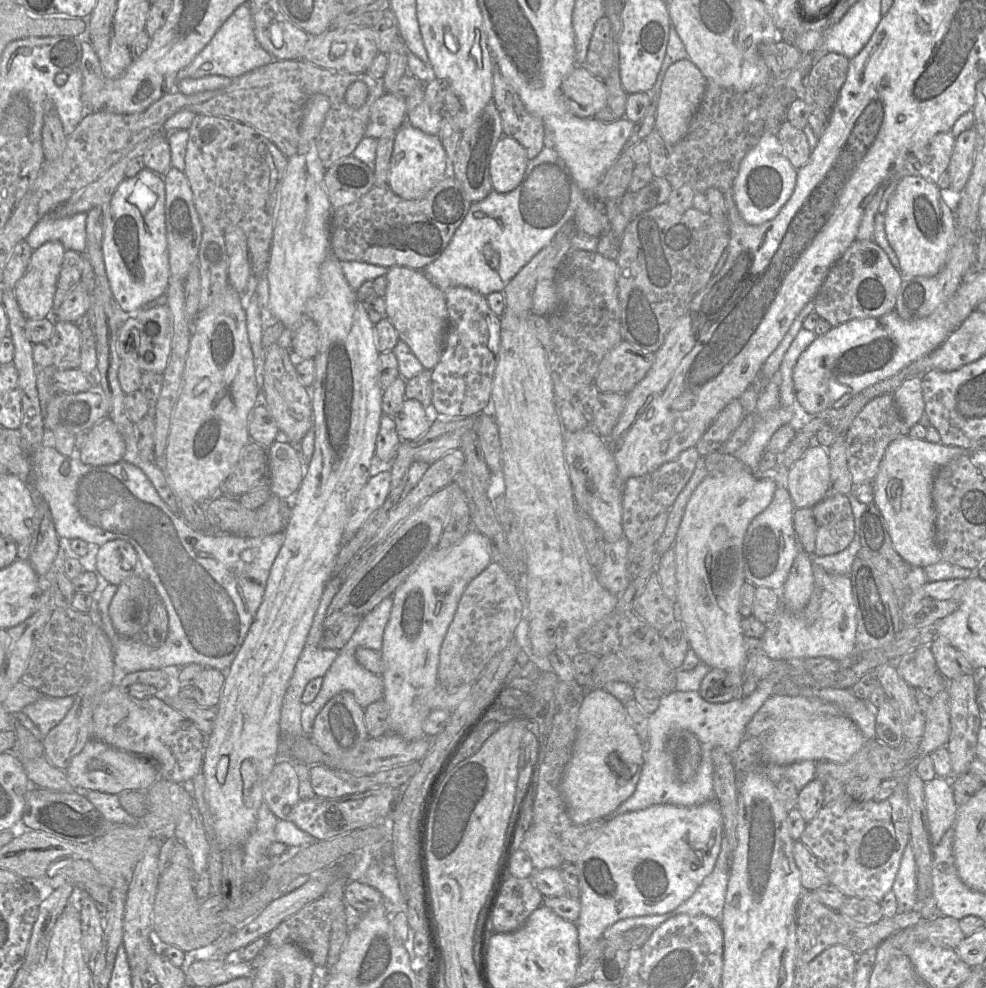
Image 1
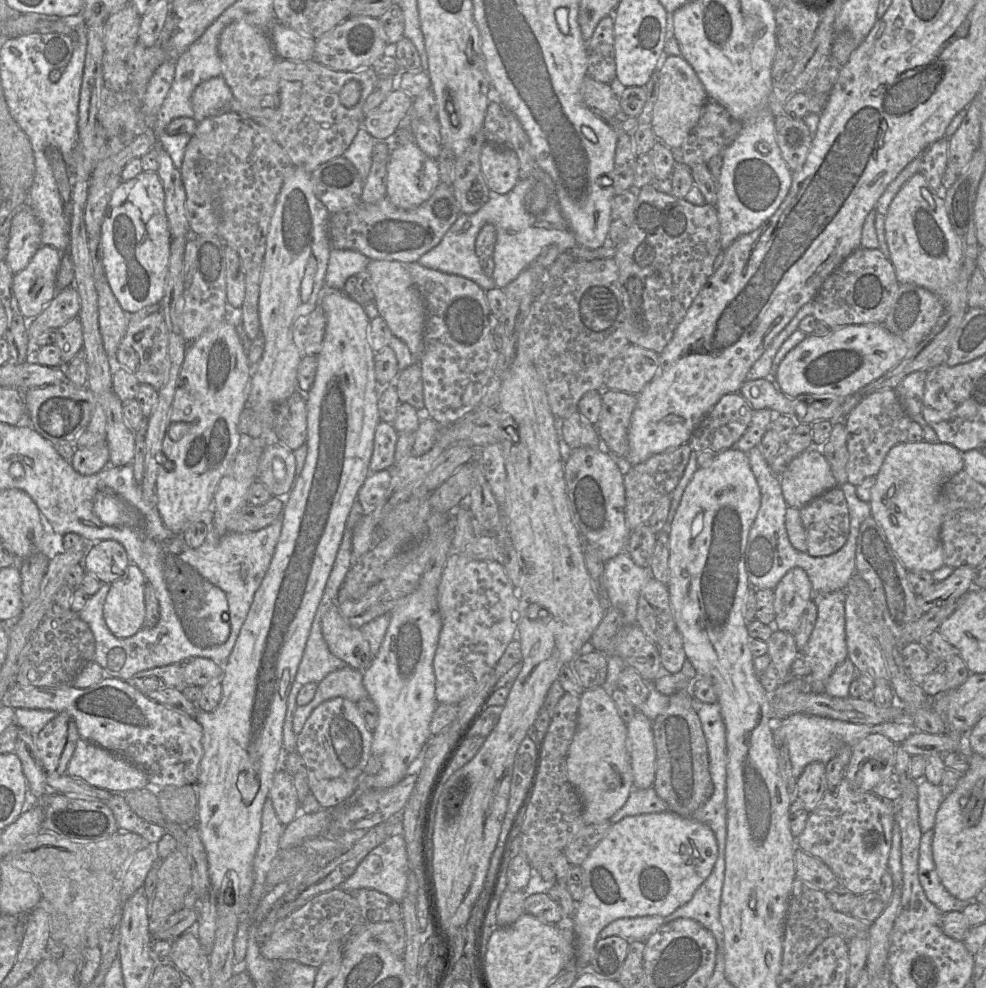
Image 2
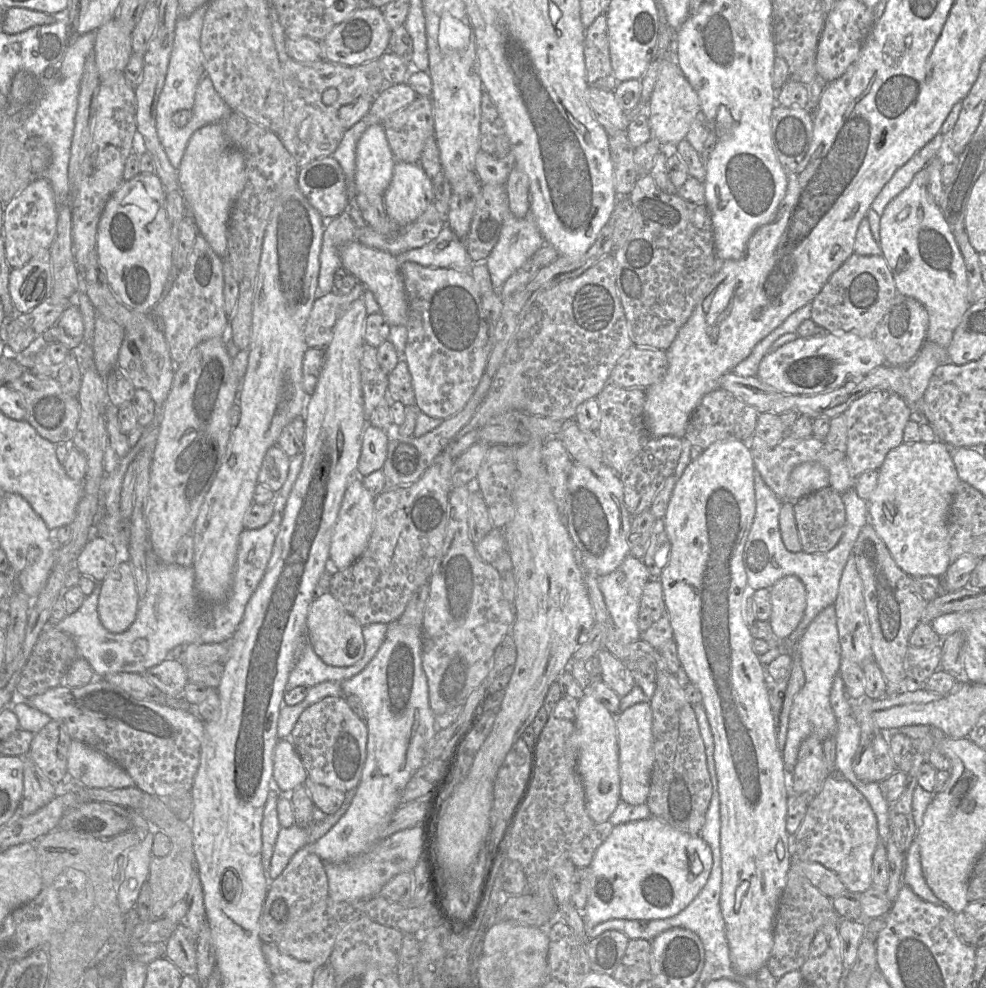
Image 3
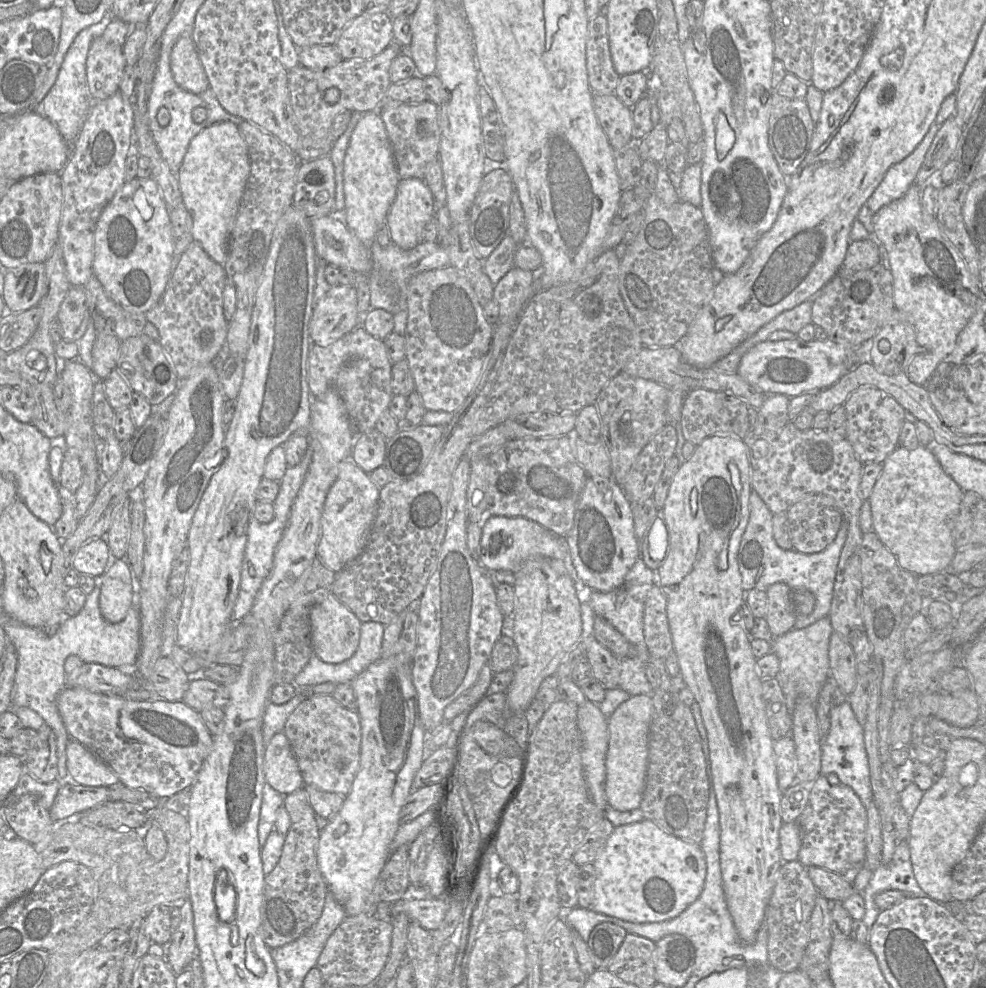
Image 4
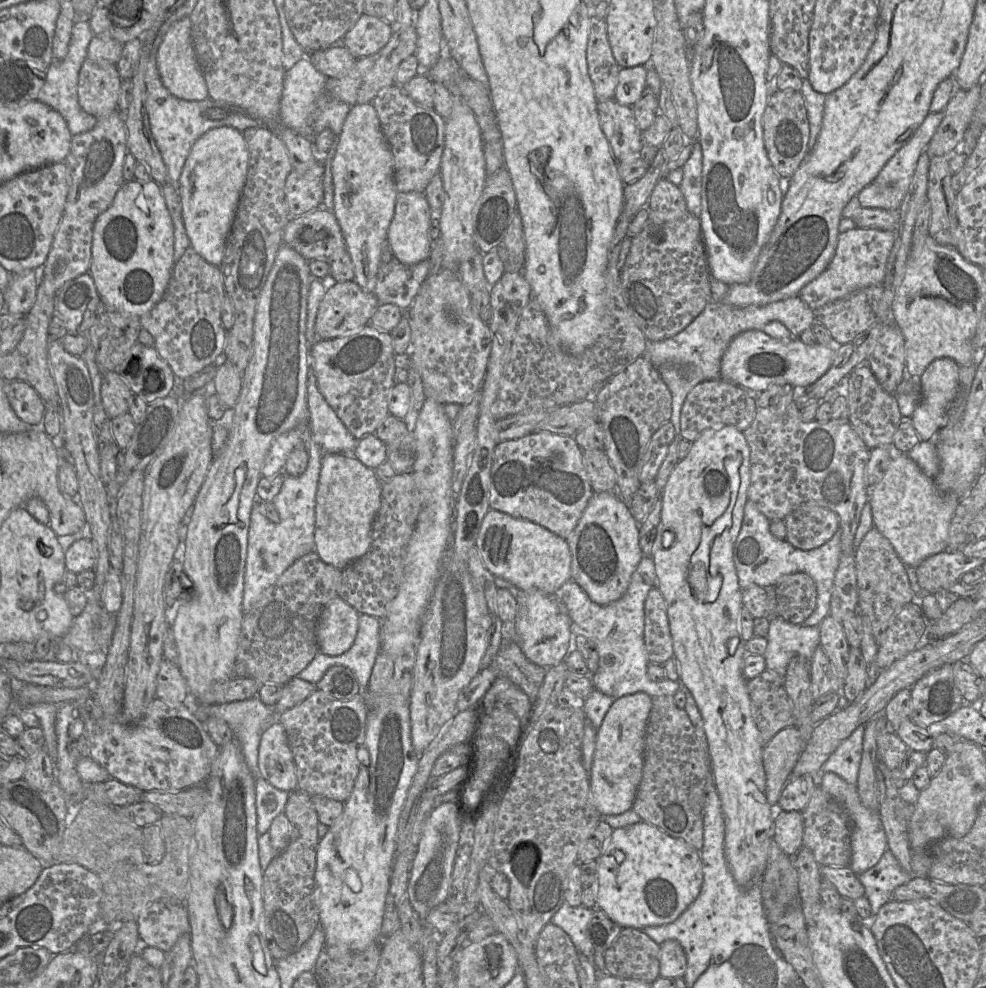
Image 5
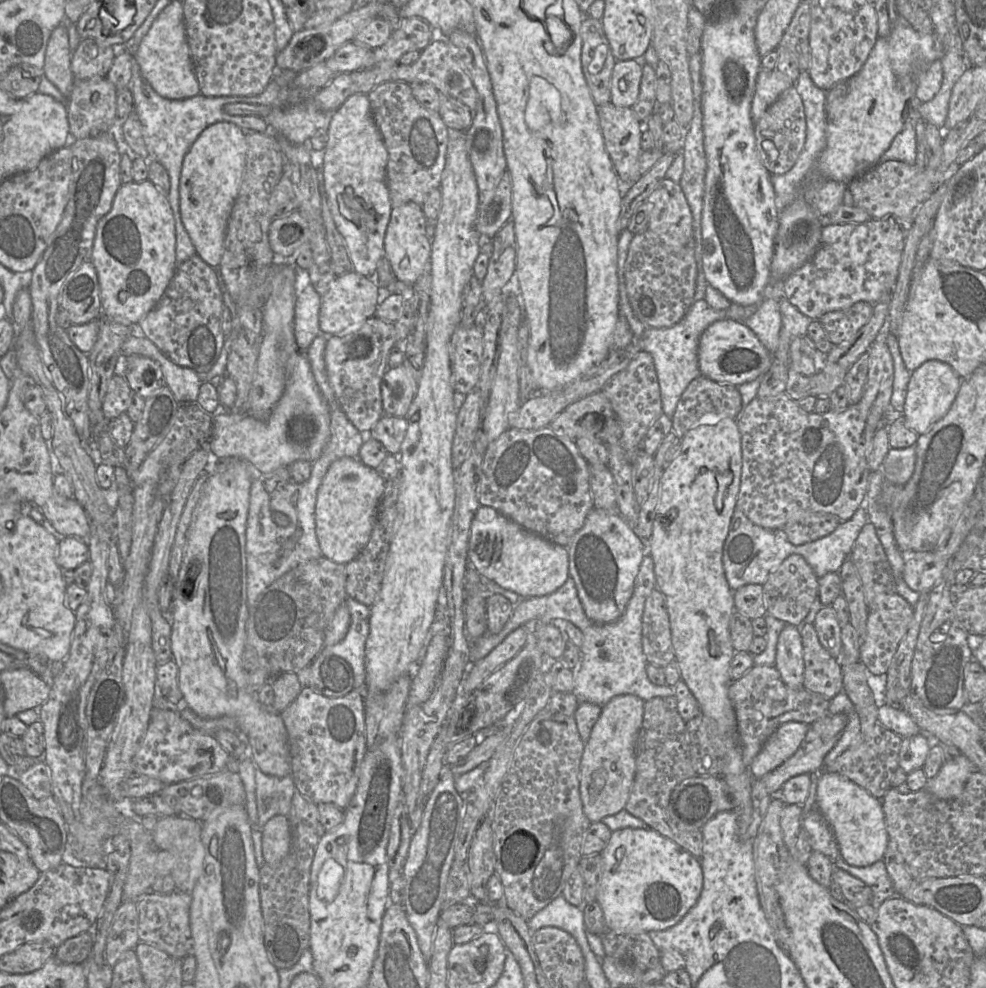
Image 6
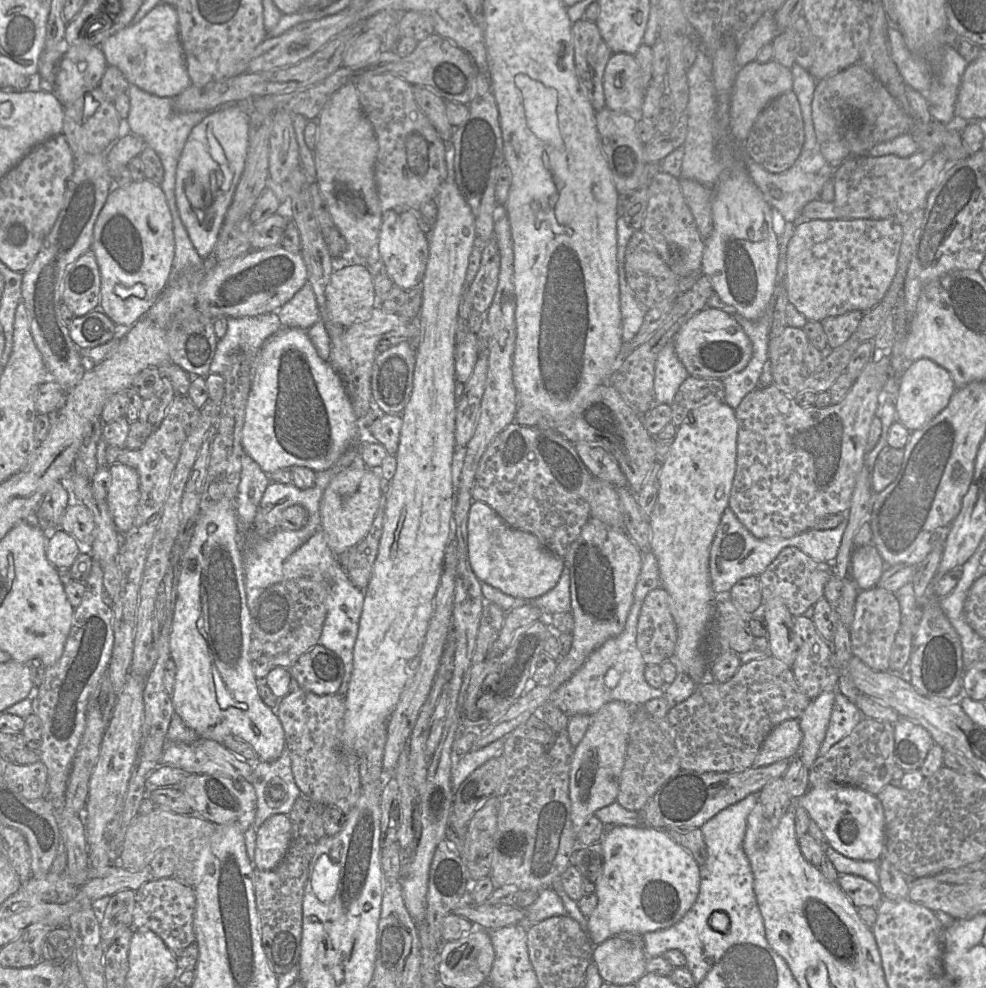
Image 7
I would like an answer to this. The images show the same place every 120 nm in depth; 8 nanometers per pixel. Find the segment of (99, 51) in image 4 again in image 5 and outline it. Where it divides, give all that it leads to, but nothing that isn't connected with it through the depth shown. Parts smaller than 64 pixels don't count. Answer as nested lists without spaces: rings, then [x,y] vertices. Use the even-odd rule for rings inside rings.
[[[85,59],[78,77],[78,102],[96,118],[118,110],[122,79],[115,64]]]

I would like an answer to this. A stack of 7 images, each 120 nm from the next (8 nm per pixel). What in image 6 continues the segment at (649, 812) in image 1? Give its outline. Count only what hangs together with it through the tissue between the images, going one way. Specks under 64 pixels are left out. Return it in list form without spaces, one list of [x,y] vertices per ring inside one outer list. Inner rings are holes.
[[[629,827],[612,831],[601,857],[602,871],[596,901],[603,910],[608,931],[649,933],[669,929],[695,906],[702,891],[703,873],[700,859],[649,827]]]

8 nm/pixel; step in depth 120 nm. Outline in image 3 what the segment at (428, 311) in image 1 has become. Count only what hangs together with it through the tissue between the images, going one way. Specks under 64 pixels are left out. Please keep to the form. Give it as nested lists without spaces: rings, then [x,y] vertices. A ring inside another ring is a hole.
[[[353,240],[340,248],[342,268],[369,289],[380,306],[380,313],[390,326],[407,325],[408,301],[397,258],[388,252],[373,249]]]

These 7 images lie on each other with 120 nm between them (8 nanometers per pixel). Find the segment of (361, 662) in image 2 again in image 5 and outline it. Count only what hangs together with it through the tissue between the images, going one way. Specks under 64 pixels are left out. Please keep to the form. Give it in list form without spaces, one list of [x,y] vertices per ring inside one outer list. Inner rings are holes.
[[[342,598],[332,599],[322,610],[317,625],[319,652],[339,656],[348,651],[358,630],[359,613]]]

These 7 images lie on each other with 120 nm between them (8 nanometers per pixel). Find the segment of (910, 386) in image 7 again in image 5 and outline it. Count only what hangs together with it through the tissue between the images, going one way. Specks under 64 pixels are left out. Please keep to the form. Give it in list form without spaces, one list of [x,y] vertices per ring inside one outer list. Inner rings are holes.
[[[939,358],[934,360],[918,378],[920,400],[913,411],[911,419],[920,440],[934,440],[939,429],[948,424],[948,409],[959,393],[959,368],[960,366],[954,360]]]

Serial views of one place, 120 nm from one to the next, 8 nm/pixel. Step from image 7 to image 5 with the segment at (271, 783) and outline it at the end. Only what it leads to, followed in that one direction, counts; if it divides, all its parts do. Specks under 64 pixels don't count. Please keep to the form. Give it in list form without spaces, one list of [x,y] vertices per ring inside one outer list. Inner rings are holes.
[[[259,776],[255,782],[256,790],[256,820],[258,835],[269,831],[276,816],[284,813],[289,792],[279,790]]]

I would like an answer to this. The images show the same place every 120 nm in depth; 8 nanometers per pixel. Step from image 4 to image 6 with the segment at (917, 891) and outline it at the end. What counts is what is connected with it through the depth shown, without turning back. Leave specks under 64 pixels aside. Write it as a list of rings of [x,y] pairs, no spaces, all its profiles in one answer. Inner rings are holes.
[[[841,857],[833,863],[835,868],[848,872],[871,888],[873,893],[871,905],[875,909],[878,909],[886,899],[896,895],[892,880],[887,873],[883,860],[879,860],[865,867],[851,866]]]

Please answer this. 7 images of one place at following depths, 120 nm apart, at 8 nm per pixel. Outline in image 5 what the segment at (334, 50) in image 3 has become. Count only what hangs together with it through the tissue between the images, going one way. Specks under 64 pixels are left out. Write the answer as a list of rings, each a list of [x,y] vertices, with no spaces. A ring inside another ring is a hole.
[[[363,13],[346,32],[341,42],[356,58],[377,53],[389,41],[393,25]]]

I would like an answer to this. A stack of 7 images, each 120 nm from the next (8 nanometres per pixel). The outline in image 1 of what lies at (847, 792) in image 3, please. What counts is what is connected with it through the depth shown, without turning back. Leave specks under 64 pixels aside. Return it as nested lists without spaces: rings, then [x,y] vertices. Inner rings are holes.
[[[899,780],[894,793],[881,802],[873,799],[856,803],[843,793],[806,824],[799,841],[817,858],[830,884],[846,897],[880,902],[892,890],[903,852],[910,842],[910,817],[906,780]]]

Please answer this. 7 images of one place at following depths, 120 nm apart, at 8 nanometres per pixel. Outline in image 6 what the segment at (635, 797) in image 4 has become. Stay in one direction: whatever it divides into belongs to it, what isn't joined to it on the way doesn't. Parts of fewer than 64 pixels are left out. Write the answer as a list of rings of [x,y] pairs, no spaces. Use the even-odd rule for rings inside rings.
[[[633,694],[613,697],[602,707],[590,738],[585,743],[579,771],[583,811],[591,823],[625,808],[636,771],[635,744],[642,725],[645,701]]]

